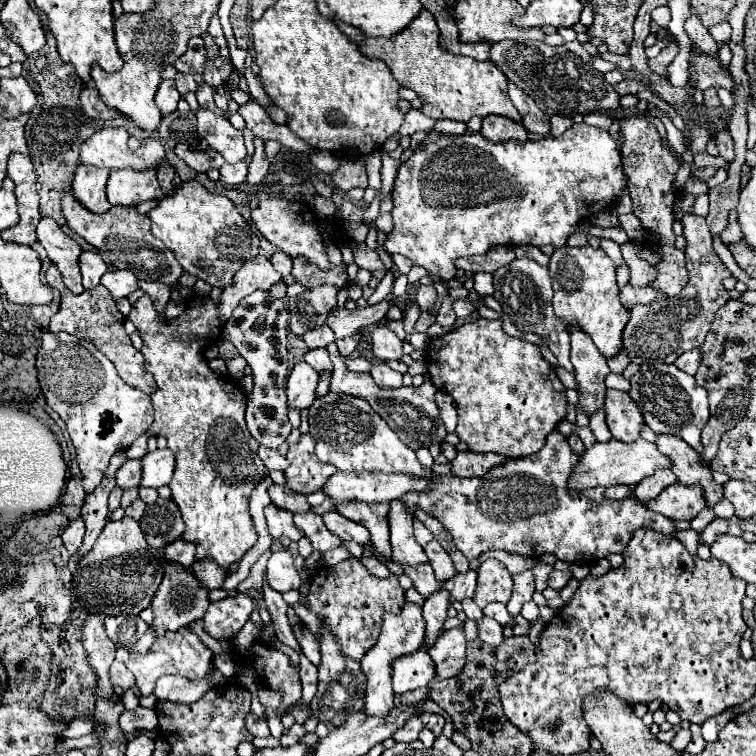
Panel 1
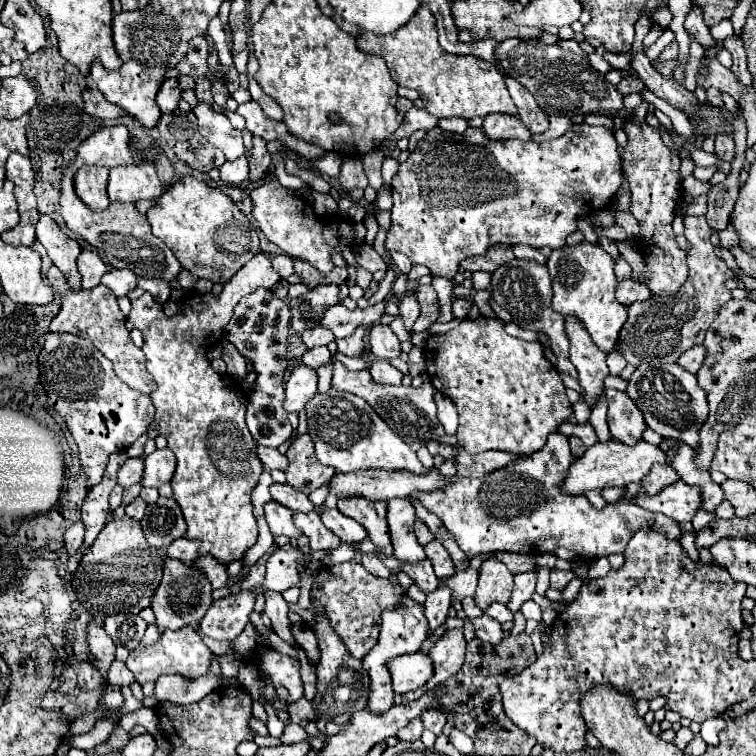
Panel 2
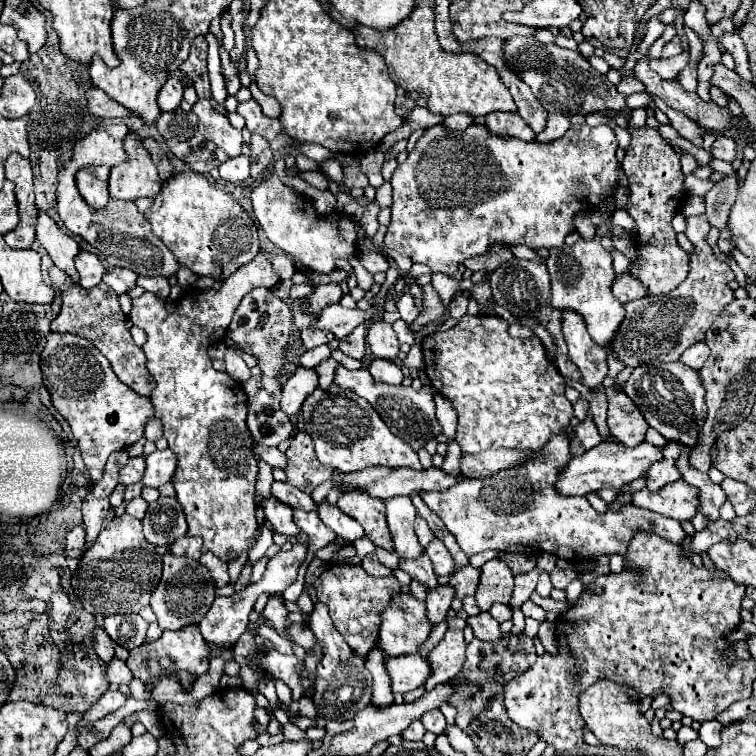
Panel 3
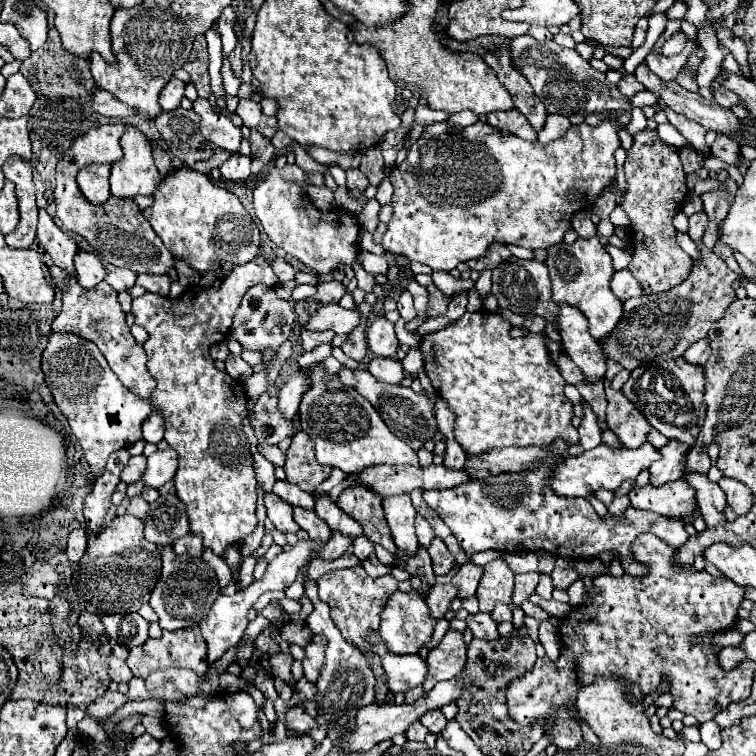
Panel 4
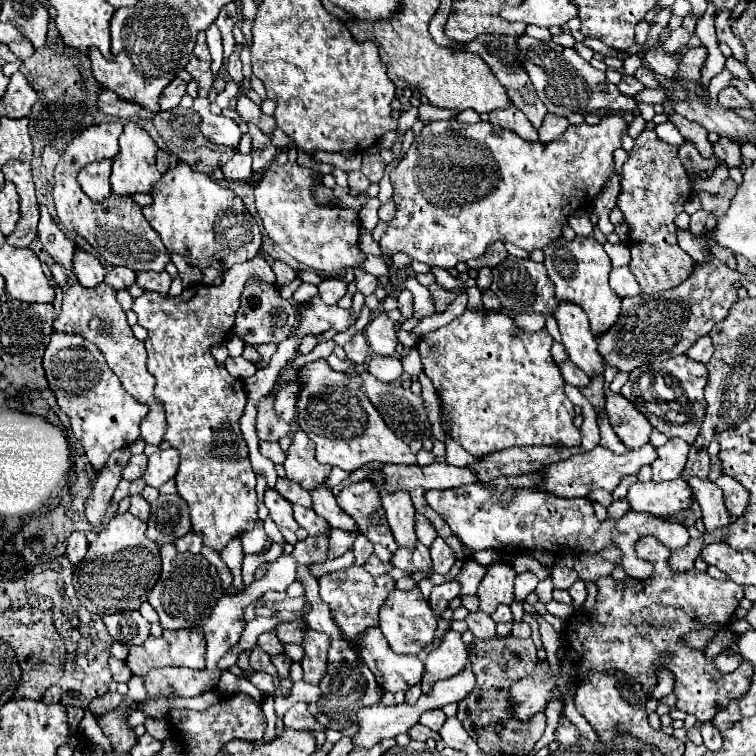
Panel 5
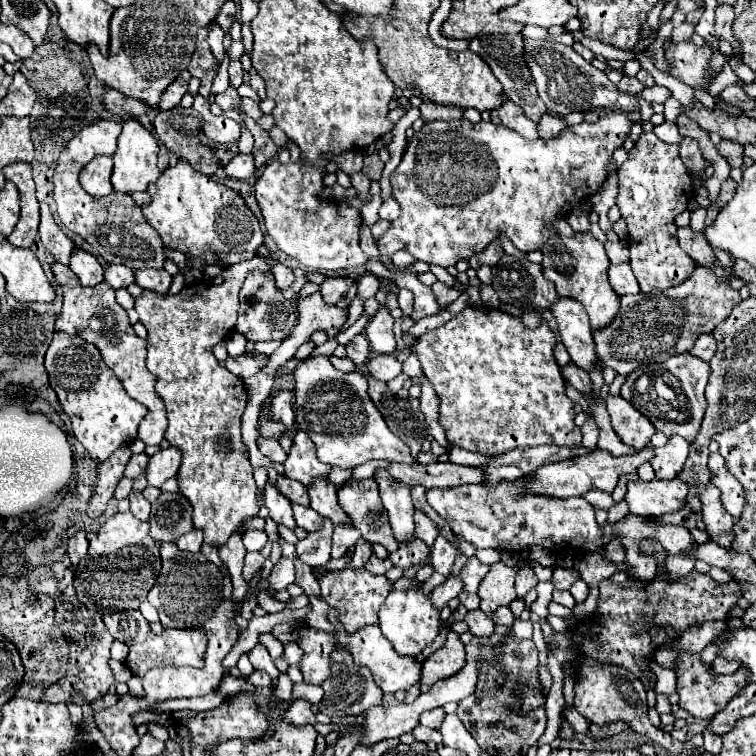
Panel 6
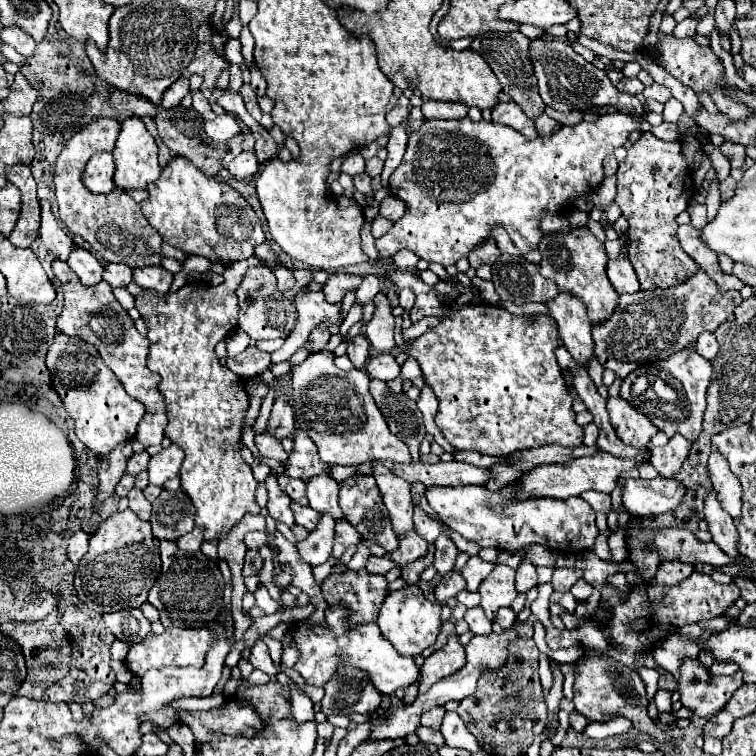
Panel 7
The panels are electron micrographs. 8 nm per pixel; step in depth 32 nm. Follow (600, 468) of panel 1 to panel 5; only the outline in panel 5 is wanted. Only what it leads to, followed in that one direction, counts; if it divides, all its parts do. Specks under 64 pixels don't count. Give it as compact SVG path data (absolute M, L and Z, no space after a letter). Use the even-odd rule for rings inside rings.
M644 444L642 448L628 450L624 454L614 454L612 450L608 450L604 446L596 446L594 450L570 456L564 462L554 462L552 466L544 466L542 468L542 476L544 476L542 490L552 492L554 496L562 496L562 498L588 496L592 490L598 490L598 488L612 492L624 476L636 476L642 466L652 464L656 458L658 458L658 454L652 444Z

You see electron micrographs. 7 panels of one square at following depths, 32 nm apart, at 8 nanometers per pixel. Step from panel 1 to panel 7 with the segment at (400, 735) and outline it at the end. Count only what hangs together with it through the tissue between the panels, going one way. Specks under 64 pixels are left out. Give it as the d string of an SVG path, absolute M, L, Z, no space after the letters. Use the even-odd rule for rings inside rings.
M420 726L420 730L416 730L416 736L420 738L422 744L436 744L436 746L444 744L444 738L442 738L440 730L432 730L432 728Z

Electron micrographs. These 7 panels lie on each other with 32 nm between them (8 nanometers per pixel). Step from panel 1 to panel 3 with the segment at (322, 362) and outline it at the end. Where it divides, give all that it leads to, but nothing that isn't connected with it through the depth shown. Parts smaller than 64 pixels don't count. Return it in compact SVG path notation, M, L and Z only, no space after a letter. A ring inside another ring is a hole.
M324 344L324 346L316 346L316 348L308 350L308 352L304 352L300 356L300 364L308 366L308 368L316 368L326 358L330 358L330 348Z

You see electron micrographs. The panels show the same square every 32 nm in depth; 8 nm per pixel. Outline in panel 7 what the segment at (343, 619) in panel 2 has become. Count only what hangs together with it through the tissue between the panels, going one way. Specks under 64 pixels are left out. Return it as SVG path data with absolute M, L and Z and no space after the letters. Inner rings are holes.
M344 570L326 576L320 588L330 606L348 610L348 626L356 626L376 622L378 610L388 594L388 580L366 570Z

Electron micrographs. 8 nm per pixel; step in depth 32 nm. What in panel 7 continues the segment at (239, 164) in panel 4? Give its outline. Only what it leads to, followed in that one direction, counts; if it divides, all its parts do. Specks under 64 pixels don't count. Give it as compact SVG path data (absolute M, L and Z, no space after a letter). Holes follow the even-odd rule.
M254 150L238 154L238 156L228 164L228 172L230 172L234 178L238 178L238 180L246 180L246 178L256 176L258 168L260 168L260 166L258 166L258 162L256 162Z

